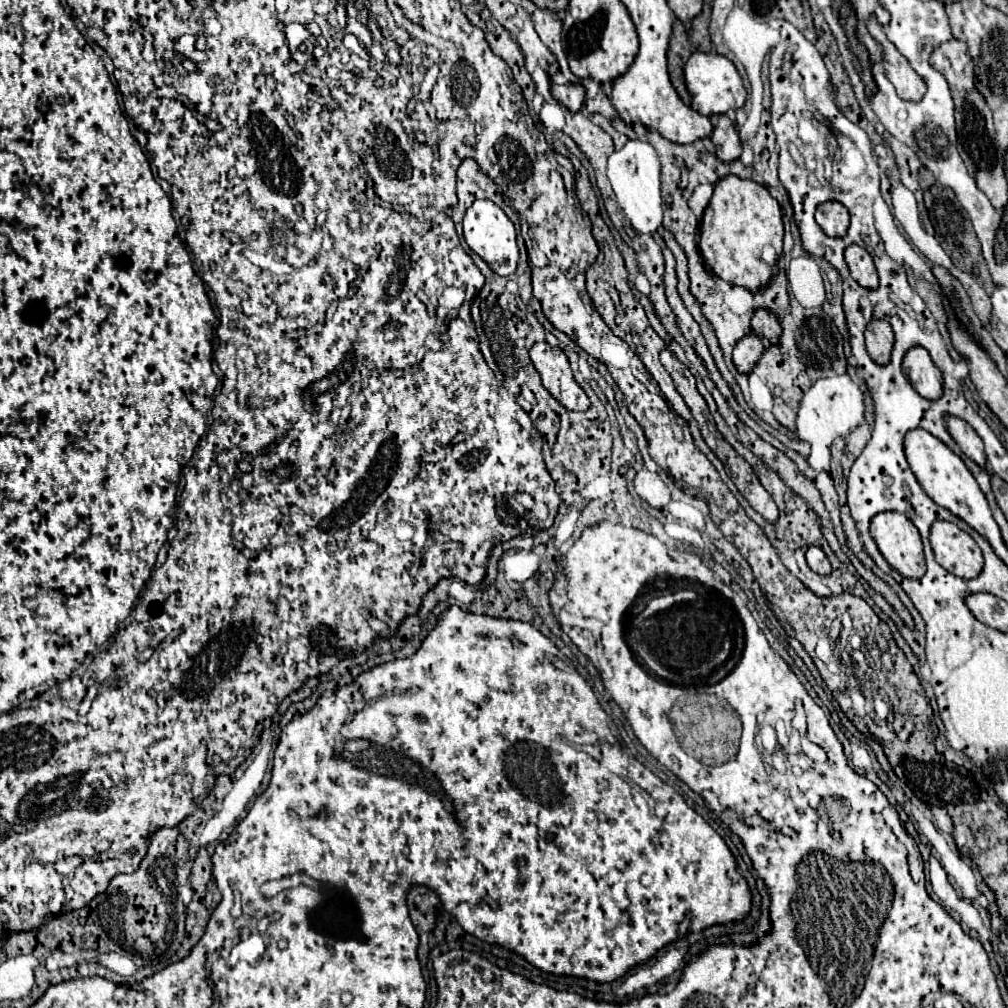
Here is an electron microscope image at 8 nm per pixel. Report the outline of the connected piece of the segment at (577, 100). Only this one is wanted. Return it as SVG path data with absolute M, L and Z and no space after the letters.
M575 83L553 85L553 87L551 87L551 93L553 93L553 97L555 97L563 107L567 107L567 109L573 111L573 113L581 109L583 99L585 99L585 89L583 89L583 85L575 85Z

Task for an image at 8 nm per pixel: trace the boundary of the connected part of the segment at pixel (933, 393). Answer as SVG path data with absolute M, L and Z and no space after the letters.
M919 345L909 349L903 357L903 373L925 399L937 399L941 395L941 371L937 369L937 365L933 365L927 349L921 349Z

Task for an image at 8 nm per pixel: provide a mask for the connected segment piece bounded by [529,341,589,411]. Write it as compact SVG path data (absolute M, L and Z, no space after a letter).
M541 341L535 343L529 351L531 361L541 375L543 387L569 411L589 409L589 399L585 391L575 383L567 355L559 347L551 347Z

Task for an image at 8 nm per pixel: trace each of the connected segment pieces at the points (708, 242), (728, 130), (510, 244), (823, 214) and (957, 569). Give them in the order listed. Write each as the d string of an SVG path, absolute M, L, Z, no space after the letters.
M727 175L717 181L699 225L699 253L705 259L707 269L729 285L757 291L773 277L773 265L767 265L761 259L761 249L765 245L775 247L775 251L781 251L783 247L783 215L779 203L771 197L767 187L753 179Z
M719 115L715 121L717 123L711 133L711 141L715 145L715 155L721 161L731 163L731 161L739 159L739 155L741 155L741 139L737 135L735 125L731 123L731 119L727 115Z
M475 201L463 219L463 235L471 251L475 251L497 275L507 277L515 273L517 261L519 261L519 249L515 241L515 227L509 221L509 217L503 213L501 207L497 207L493 201Z
M825 201L817 207L815 221L829 237L843 237L849 227L849 211L839 201Z
M935 521L929 531L929 543L933 547L935 561L949 573L971 579L977 577L983 567L983 555L977 543L949 521Z

